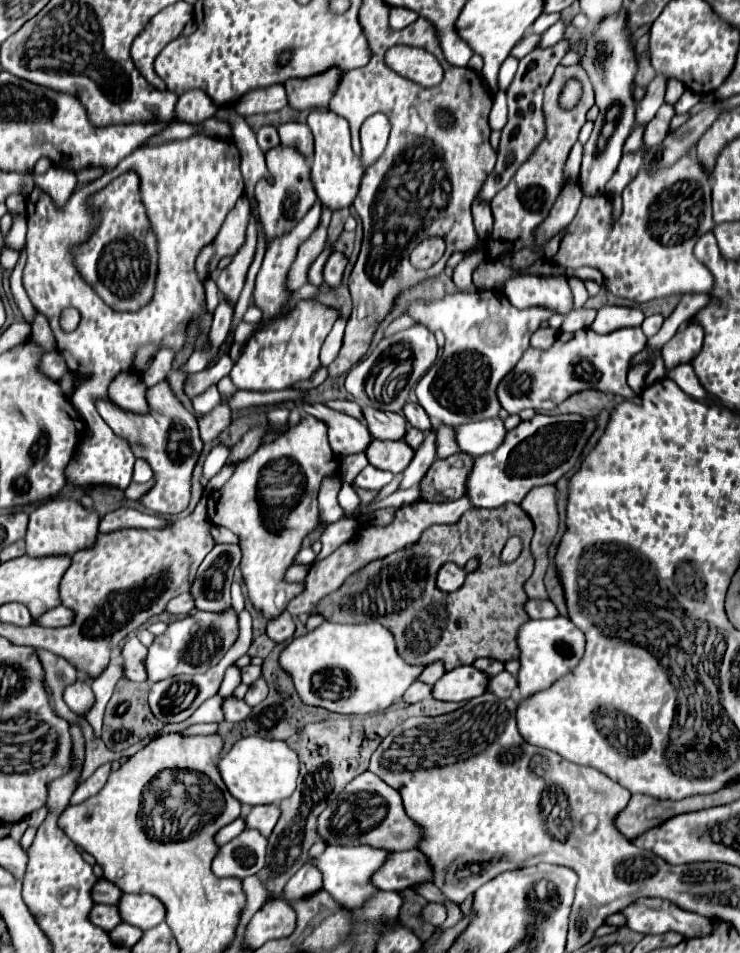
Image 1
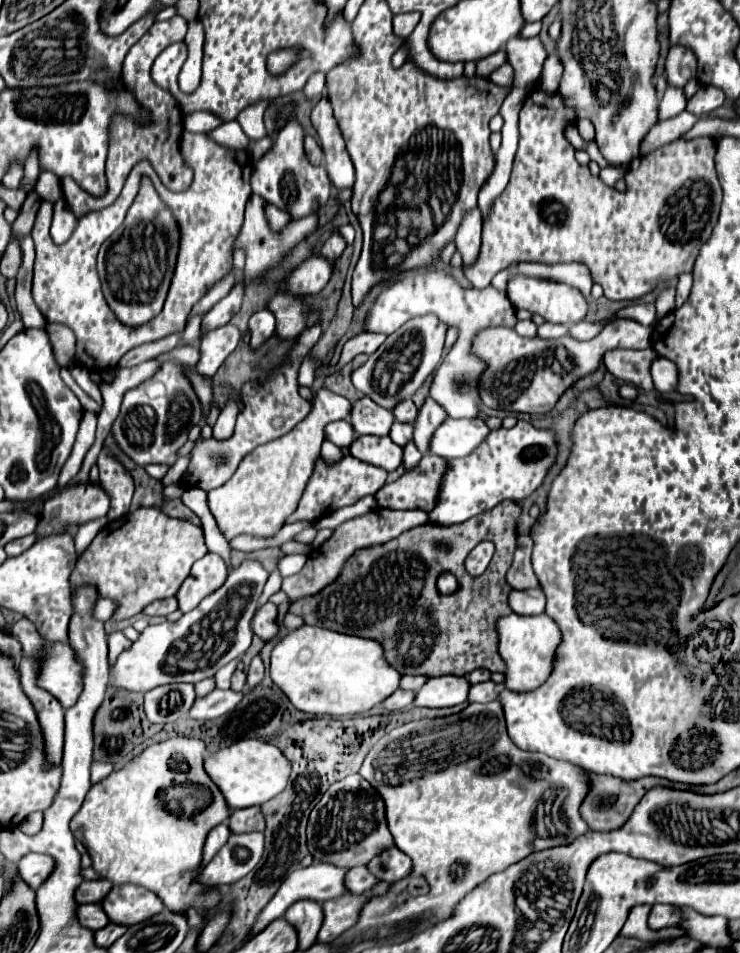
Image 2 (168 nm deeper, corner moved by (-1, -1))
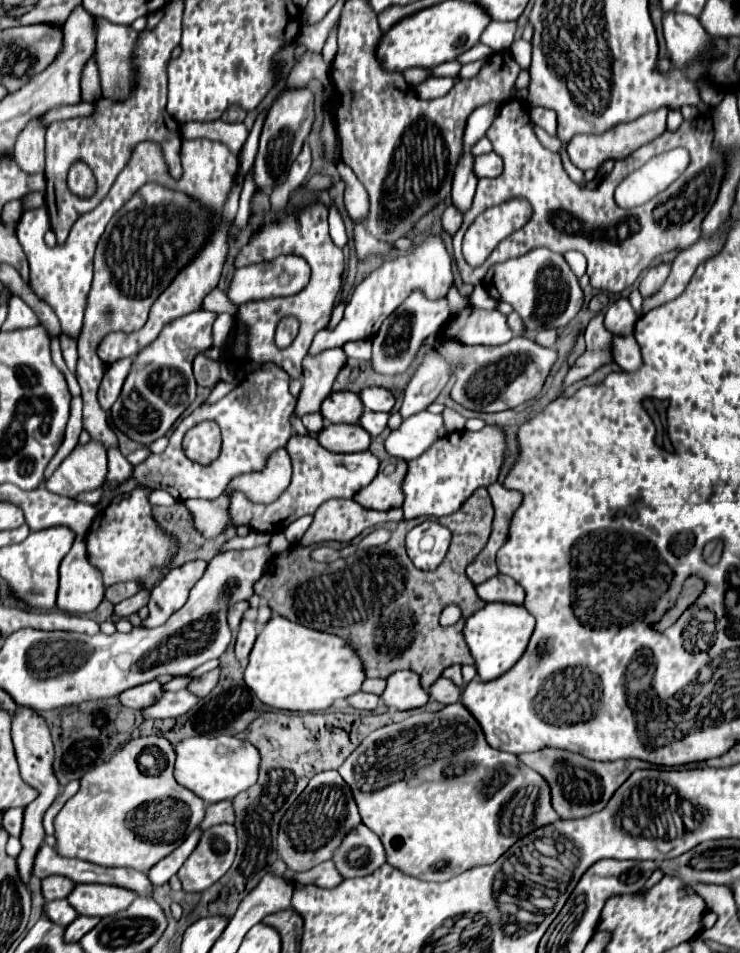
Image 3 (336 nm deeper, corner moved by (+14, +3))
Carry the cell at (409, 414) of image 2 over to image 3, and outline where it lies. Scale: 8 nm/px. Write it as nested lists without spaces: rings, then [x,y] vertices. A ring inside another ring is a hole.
[[[365,387],[359,393],[359,397],[361,397],[363,407],[367,411],[385,411],[385,413],[391,413],[393,405],[395,405],[393,393],[383,389],[383,387]]]

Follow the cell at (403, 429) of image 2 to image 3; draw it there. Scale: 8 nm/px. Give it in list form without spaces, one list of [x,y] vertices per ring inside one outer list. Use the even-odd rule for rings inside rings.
[[[365,411],[361,415],[361,421],[359,425],[369,431],[371,435],[379,435],[385,427],[387,427],[387,419],[389,419],[389,413],[373,413],[373,411]]]

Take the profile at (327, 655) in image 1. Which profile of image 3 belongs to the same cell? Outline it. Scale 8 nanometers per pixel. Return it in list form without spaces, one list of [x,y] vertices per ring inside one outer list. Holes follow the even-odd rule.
[[[273,615],[257,635],[243,677],[267,707],[303,713],[331,707],[333,701],[357,693],[365,681],[361,659],[341,637],[307,629],[281,615]]]

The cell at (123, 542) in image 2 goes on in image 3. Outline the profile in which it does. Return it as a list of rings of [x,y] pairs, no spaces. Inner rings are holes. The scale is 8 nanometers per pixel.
[[[135,489],[129,497],[121,501],[109,503],[99,515],[95,517],[89,535],[87,535],[87,549],[93,565],[97,565],[103,573],[105,587],[111,587],[119,581],[139,579],[143,581],[145,589],[151,589],[161,581],[161,575],[167,571],[165,563],[175,555],[175,541],[165,535],[157,521],[151,515],[149,505],[149,489]]]

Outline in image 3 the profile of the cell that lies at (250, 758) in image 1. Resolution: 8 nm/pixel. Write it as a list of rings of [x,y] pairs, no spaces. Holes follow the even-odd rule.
[[[191,737],[175,745],[175,781],[193,791],[205,803],[233,799],[257,781],[257,771],[259,751],[249,741],[237,737]]]

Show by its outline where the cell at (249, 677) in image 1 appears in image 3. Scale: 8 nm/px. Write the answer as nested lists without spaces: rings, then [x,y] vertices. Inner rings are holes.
[[[213,669],[213,671],[209,671],[209,673],[205,673],[205,675],[197,677],[197,679],[193,679],[187,685],[187,689],[193,691],[193,695],[197,695],[197,697],[205,697],[217,685],[217,679],[219,679],[219,669]]]

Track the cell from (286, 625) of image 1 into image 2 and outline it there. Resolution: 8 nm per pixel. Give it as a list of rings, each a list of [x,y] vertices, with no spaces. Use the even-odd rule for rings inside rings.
[[[274,603],[262,605],[256,615],[254,615],[254,633],[262,637],[264,641],[270,641],[278,635],[280,625],[278,625],[278,607]]]

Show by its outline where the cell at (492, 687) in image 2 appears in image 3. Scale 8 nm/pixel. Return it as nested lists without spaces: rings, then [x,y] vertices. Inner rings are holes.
[[[441,677],[429,687],[429,697],[443,705],[449,705],[449,703],[457,703],[461,699],[461,689],[457,685],[453,685],[453,681],[447,681]]]

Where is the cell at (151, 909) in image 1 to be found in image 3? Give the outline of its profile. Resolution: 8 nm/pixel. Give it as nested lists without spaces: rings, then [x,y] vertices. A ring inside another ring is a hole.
[[[75,885],[67,901],[79,915],[105,917],[131,905],[137,895],[115,885]]]

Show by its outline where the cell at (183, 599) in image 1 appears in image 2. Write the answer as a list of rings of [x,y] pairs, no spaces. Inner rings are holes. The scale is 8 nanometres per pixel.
[[[170,597],[170,599],[162,599],[162,601],[154,601],[150,603],[146,609],[144,609],[144,615],[170,615],[178,609],[178,601],[176,597]]]

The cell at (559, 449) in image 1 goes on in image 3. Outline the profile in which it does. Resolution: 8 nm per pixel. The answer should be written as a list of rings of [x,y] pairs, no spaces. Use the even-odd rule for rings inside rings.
[[[483,427],[475,433],[457,431],[435,441],[435,445],[431,445],[421,457],[407,463],[407,473],[401,485],[405,495],[401,509],[405,519],[415,519],[419,515],[443,517],[455,513],[477,487],[487,487],[497,481],[503,449],[505,435],[499,427]]]

